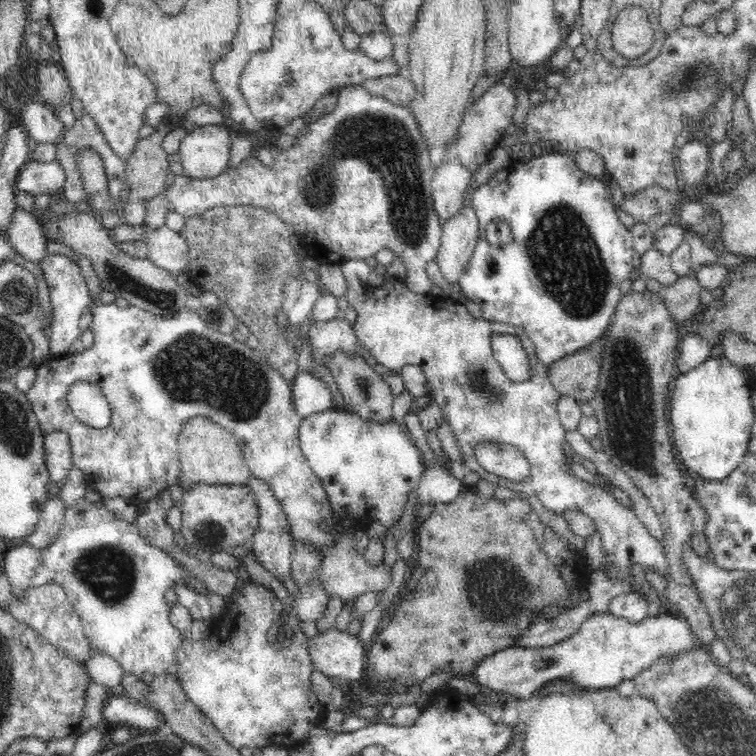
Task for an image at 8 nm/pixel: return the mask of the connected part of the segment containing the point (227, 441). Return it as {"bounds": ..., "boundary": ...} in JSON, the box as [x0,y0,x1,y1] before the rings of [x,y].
{"bounds":[178,417,251,489],"boundary":[[[195,417],[186,422],[178,439],[180,453],[180,474],[178,485],[186,489],[193,484],[247,486],[251,472],[244,460],[238,443],[224,428],[211,419]]]}

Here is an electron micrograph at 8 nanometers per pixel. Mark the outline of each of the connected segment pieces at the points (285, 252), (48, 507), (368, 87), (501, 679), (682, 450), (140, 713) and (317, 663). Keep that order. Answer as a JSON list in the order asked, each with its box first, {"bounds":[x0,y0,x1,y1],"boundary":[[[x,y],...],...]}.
[{"bounds":[177,206,301,383],"boundary":[[[217,206],[188,217],[183,228],[177,233],[188,245],[189,271],[184,270],[183,274],[187,274],[194,284],[200,286],[202,292],[209,291],[218,296],[232,311],[234,317],[242,321],[250,329],[250,333],[259,340],[258,350],[264,354],[268,364],[276,369],[284,380],[292,383],[299,372],[299,354],[284,339],[277,322],[278,314],[283,311],[283,289],[289,280],[288,276],[301,270],[296,250],[290,245],[292,232],[289,226],[266,208]]]},{"bounds":[25,496,66,548],"boundary":[[[59,496],[50,497],[40,512],[34,532],[26,537],[25,544],[32,548],[48,548],[61,531],[66,509]]]},{"bounds":[363,74,416,107],"boundary":[[[407,74],[366,78],[363,88],[372,96],[380,96],[397,105],[410,107],[416,96],[415,85]]]},{"bounds":[473,612,700,699],"boundary":[[[595,612],[589,616],[570,638],[562,639],[556,644],[540,646],[540,648],[516,648],[510,646],[494,652],[490,656],[483,658],[473,670],[476,674],[476,682],[480,686],[485,686],[485,690],[494,690],[519,696],[520,699],[529,699],[535,692],[546,683],[551,683],[556,679],[564,679],[574,683],[577,687],[593,691],[615,690],[622,682],[633,680],[646,668],[656,664],[660,658],[682,654],[688,650],[700,647],[698,642],[692,638],[690,625],[685,618],[680,615],[658,614],[655,617],[645,618],[641,623],[634,624],[630,621],[611,614]]]},{"bounds":[670,357,755,480],"boundary":[[[710,357],[697,368],[680,374],[675,379],[674,392],[670,401],[670,423],[672,443],[676,458],[680,460],[691,474],[698,474],[706,480],[724,480],[738,465],[746,454],[752,437],[755,422],[754,405],[750,395],[752,379],[744,374],[744,368],[735,366],[730,359]]]},{"bounds":[102,696,165,730],"boundary":[[[126,696],[107,697],[103,702],[102,714],[109,724],[130,725],[146,730],[165,730],[163,716],[149,704],[136,702]]]},{"bounds":[307,625,367,683],"boundary":[[[335,625],[325,633],[319,633],[313,638],[308,638],[307,650],[310,653],[313,669],[323,672],[331,680],[339,678],[350,683],[358,681],[365,676],[365,657],[367,649],[358,640],[357,635],[350,635],[346,630],[339,630]]]}]

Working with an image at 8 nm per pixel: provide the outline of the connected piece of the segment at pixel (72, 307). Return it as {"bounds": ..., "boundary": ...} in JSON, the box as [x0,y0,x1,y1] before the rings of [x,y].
{"bounds":[38,253,91,358],"boundary":[[[59,253],[46,255],[38,266],[40,266],[42,278],[48,286],[50,303],[52,303],[53,325],[51,326],[52,335],[49,339],[51,357],[64,358],[69,355],[70,346],[74,340],[82,335],[79,323],[83,312],[91,302],[90,292],[82,276],[81,268],[65,255]]]}

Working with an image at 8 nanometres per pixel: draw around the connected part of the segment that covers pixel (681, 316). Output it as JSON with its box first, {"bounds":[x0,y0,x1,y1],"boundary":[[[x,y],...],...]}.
{"bounds":[657,276,702,323],"boundary":[[[682,276],[675,284],[661,285],[657,294],[666,304],[674,322],[682,323],[702,309],[700,302],[702,288],[696,276]]]}

